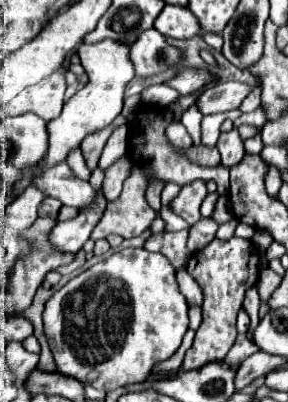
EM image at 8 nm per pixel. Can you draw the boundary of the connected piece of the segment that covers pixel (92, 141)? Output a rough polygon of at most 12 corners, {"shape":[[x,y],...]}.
{"shape":[[116,125],[90,133],[82,141],[82,155],[90,171],[96,167],[102,149]]}

